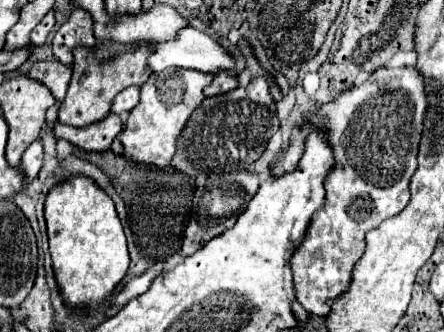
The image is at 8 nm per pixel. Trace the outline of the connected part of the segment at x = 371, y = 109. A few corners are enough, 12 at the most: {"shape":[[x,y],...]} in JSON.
{"shape":[[376,68],[308,116],[334,166],[290,258],[326,316],[366,232],[404,210],[426,114],[414,68]]}

